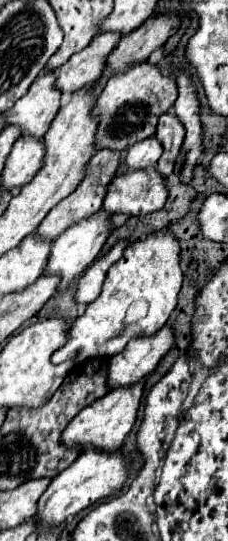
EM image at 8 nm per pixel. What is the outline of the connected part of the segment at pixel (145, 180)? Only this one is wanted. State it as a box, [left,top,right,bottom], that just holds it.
[103,171,165,215]

